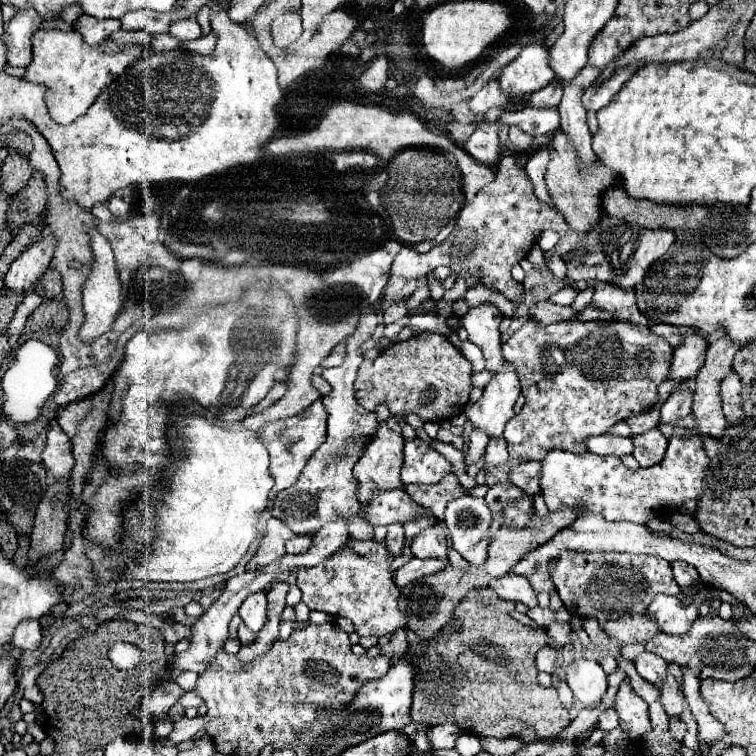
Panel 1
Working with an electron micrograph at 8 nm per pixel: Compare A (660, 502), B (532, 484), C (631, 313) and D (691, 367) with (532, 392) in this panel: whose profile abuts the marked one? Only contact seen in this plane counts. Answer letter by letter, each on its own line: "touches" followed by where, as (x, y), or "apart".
A: touches (563, 450)
B: touches (526, 460)
C: touches (631, 322)
D: touches (670, 363)

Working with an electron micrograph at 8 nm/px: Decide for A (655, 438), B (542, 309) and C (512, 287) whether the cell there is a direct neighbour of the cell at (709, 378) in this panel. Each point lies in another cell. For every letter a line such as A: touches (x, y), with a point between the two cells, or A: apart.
A: apart
B: apart
C: apart

